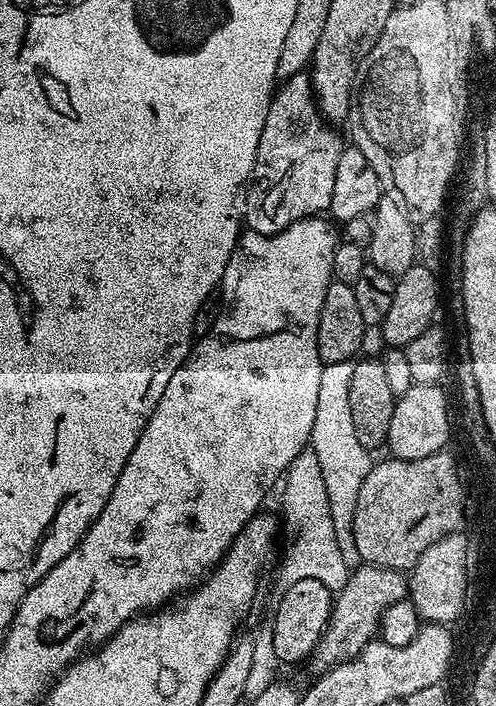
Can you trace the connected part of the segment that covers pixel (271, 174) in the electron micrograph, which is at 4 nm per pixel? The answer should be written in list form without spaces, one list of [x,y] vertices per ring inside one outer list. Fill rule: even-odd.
[[[307,75],[291,76],[275,89],[262,126],[252,179],[244,194],[243,219],[251,231],[263,236],[272,236],[276,232],[286,230],[294,222],[319,217],[331,209],[334,174],[338,171],[342,141],[339,134],[327,126],[332,127],[326,123],[318,107],[318,101],[312,91],[312,81]]]

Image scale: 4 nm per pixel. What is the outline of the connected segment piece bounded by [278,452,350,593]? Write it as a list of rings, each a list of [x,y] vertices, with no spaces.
[[[313,452],[301,453],[300,458],[292,464],[291,471],[297,474],[285,479],[287,486],[282,490],[282,510],[285,518],[294,524],[294,530],[290,548],[284,554],[278,574],[279,591],[283,593],[304,578],[312,578],[333,592],[338,592],[348,580],[350,568],[344,564],[338,547],[317,456]]]

